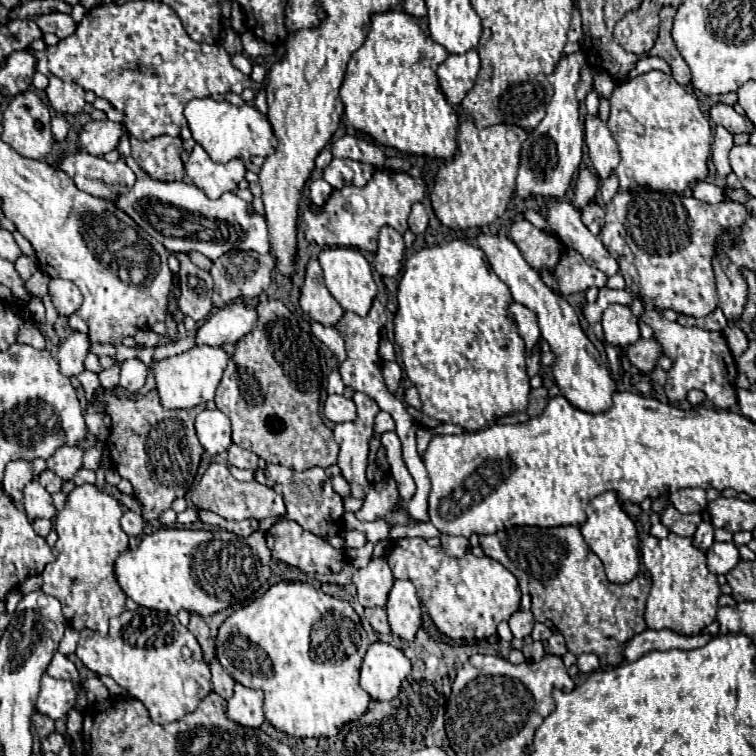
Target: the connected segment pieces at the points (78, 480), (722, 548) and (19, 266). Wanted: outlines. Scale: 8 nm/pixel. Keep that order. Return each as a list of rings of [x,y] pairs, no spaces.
[[[82,467],[77,474],[75,474],[73,482],[75,482],[77,486],[81,486],[81,484],[93,484],[93,482],[96,482],[96,473],[93,470]]]
[[[715,542],[707,550],[707,568],[713,574],[727,574],[739,562],[739,550],[733,542]]]
[[[20,256],[14,265],[22,279],[31,278],[37,270],[37,262],[33,258],[27,258],[27,256]]]

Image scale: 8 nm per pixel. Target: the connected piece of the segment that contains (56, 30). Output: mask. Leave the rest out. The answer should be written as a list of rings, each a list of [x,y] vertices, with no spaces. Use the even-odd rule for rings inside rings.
[[[51,12],[51,14],[43,14],[37,18],[37,24],[43,32],[53,32],[59,38],[67,38],[75,32],[77,24],[73,22],[73,18],[69,14],[61,14],[61,12]]]

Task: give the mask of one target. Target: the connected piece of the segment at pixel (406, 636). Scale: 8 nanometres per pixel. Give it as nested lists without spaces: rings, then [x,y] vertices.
[[[395,580],[387,600],[387,614],[391,632],[405,642],[413,642],[421,628],[421,602],[409,580]]]

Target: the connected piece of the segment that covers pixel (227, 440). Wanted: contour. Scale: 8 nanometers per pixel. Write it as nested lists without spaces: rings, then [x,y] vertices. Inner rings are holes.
[[[203,410],[195,420],[197,436],[207,454],[215,456],[225,452],[231,442],[231,422],[219,410]]]

